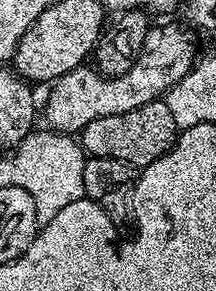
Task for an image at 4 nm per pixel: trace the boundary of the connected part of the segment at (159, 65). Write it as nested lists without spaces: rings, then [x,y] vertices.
[[[177,23],[150,26],[136,62],[122,75],[109,77],[92,66],[82,65],[59,77],[48,88],[49,100],[43,103],[43,119],[49,122],[46,124],[54,131],[80,133],[88,123],[99,117],[127,113],[162,98],[166,91],[187,77],[199,58],[197,43],[192,35],[194,32],[188,26],[185,27]]]

